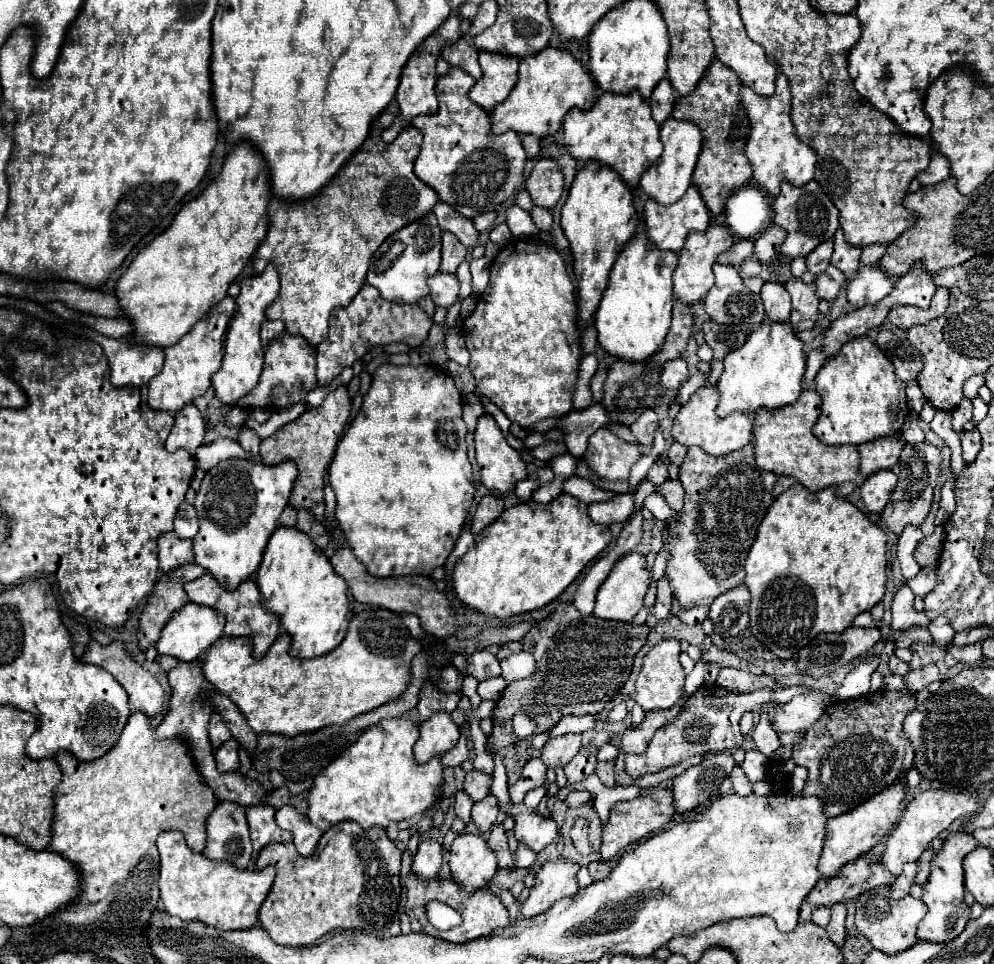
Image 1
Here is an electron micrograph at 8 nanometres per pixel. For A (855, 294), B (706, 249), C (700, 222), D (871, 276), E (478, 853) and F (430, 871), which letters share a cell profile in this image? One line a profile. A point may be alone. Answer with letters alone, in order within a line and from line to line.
A D
B
C
E
F

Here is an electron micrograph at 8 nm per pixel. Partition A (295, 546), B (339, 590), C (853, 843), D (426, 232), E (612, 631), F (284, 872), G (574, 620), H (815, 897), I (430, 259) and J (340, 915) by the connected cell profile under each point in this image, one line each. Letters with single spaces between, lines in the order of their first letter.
A B
C
D I
E G
F J
H

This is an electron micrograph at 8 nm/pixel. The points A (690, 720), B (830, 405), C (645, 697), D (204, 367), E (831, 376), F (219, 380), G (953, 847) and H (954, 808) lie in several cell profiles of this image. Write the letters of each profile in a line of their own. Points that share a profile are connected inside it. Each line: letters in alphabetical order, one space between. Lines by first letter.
A
B E
C
D
F
G
H

